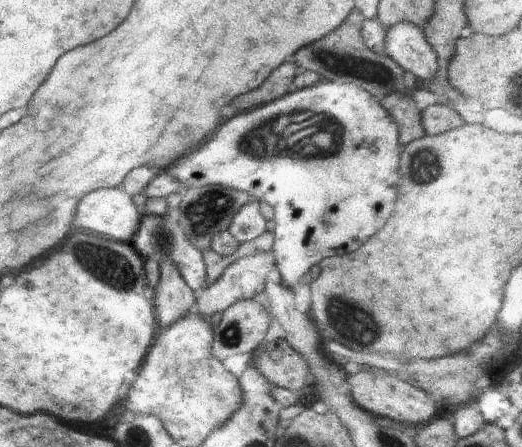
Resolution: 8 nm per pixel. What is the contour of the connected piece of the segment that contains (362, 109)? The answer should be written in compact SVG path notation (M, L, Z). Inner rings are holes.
M319 82L291 92L277 102L271 102L269 106L261 106L253 112L247 114L237 114L231 120L223 122L207 140L203 146L195 148L193 152L185 154L179 158L175 164L169 166L169 174L183 184L183 191L188 188L205 187L207 185L222 185L223 187L233 187L237 190L245 190L255 196L257 200L267 200L275 208L275 252L274 264L279 268L283 276L285 286L295 286L299 278L317 262L321 262L325 256L343 256L357 250L364 242L367 242L377 230L387 222L387 218L393 212L395 198L397 198L397 186L399 186L399 154L401 154L401 144L399 144L399 130L395 120L391 118L389 112L363 88L351 86L351 84L337 84L337 82ZM297 102L315 102L315 112L325 114L333 120L337 120L341 126L343 122L349 120L349 132L345 132L343 148L349 148L349 152L329 152L321 154L317 158L281 158L281 156L257 156L253 158L243 150L243 144L247 140L247 134L251 130L249 122L261 122L265 124L265 118L275 118L281 114L281 110L295 112Z

